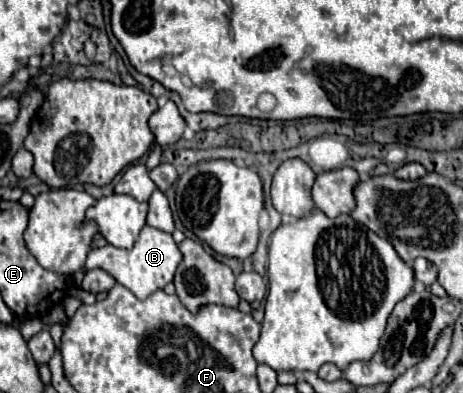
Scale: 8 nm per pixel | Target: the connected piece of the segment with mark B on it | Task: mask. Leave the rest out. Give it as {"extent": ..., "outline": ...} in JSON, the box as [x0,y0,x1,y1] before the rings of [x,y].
{"extent":[87,226,183,298],"outline":[[[145,226],[141,230],[139,240],[135,242],[133,250],[123,250],[123,248],[115,248],[111,244],[105,244],[101,248],[93,248],[87,256],[87,270],[91,268],[101,268],[105,272],[109,272],[119,284],[123,284],[125,288],[129,288],[137,298],[147,298],[149,294],[153,294],[155,290],[163,288],[165,284],[169,284],[175,276],[175,270],[179,266],[179,262],[183,260],[183,254],[179,252],[175,240],[171,234],[161,232],[157,228]]]}

